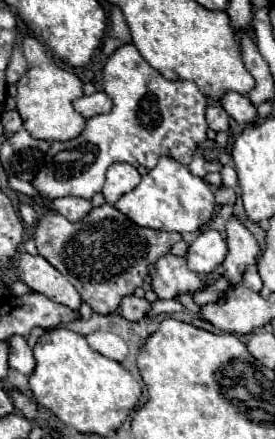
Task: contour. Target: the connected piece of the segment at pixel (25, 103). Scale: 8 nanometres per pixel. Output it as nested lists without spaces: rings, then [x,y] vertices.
[[[26,37],[22,47],[28,63],[32,65],[32,69],[28,69],[16,83],[18,113],[24,121],[26,131],[32,137],[44,139],[44,141],[70,141],[72,137],[78,137],[84,131],[86,119],[72,109],[72,101],[82,97],[82,81],[74,73],[60,69],[54,63],[52,55],[42,51],[42,45],[36,37]]]

